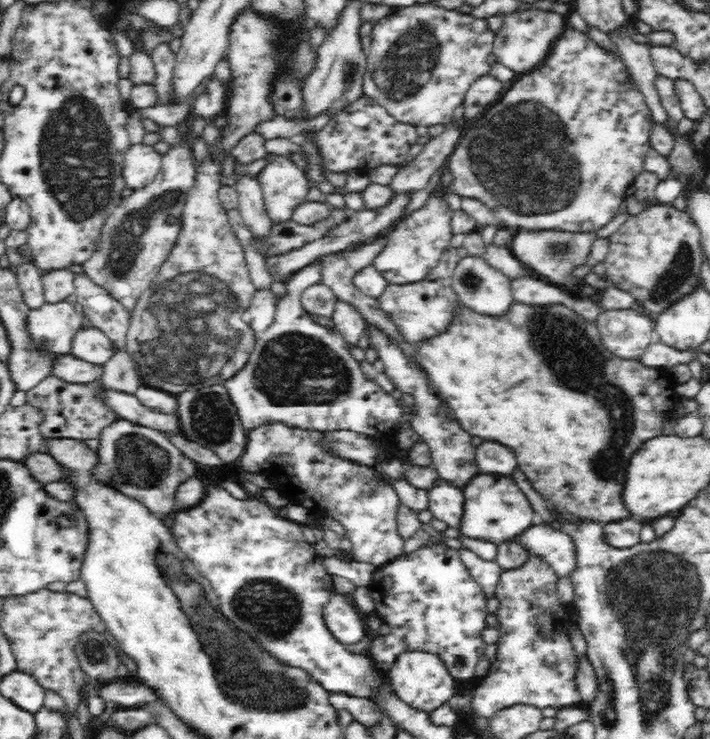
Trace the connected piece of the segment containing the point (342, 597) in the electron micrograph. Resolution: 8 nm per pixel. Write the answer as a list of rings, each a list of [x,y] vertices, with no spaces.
[[[333,592],[324,608],[324,620],[330,632],[346,646],[358,643],[366,636],[369,630],[366,618],[348,593]]]

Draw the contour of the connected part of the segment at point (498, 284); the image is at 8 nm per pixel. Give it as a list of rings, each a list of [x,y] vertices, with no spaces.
[[[467,254],[456,263],[453,274],[453,287],[461,303],[476,314],[502,318],[506,316],[515,300],[511,289],[511,279],[490,266],[482,256]]]

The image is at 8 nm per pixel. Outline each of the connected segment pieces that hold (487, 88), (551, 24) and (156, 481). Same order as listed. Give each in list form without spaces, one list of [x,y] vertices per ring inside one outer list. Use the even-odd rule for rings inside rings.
[[[492,75],[477,78],[467,89],[461,102],[464,106],[463,120],[474,118],[478,112],[486,110],[488,106],[496,103],[505,89]]]
[[[542,10],[522,11],[505,15],[503,26],[497,30],[494,54],[497,62],[504,64],[518,75],[532,70],[548,52],[556,36],[563,29],[566,17]]]
[[[118,417],[102,430],[99,443],[100,464],[94,472],[96,477],[144,504],[154,516],[168,516],[178,510],[180,484],[196,475],[198,464],[168,435],[134,420]]]

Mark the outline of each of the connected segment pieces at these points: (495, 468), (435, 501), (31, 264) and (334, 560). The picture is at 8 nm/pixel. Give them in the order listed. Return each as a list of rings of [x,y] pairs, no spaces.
[[[484,442],[478,446],[478,466],[480,474],[498,474],[498,475],[512,475],[518,468],[516,462],[516,454],[502,446],[502,444],[492,444],[492,442]]]
[[[444,480],[438,483],[429,491],[429,510],[433,517],[442,520],[447,528],[460,528],[466,505],[464,492]]]
[[[27,241],[15,246],[16,254],[20,256],[20,262],[14,265],[16,276],[24,301],[30,308],[36,308],[45,300],[43,297],[43,282],[35,259],[32,259],[32,245]]]
[[[339,555],[324,557],[322,563],[330,575],[340,574],[346,577],[354,587],[368,587],[374,580],[375,572],[379,567],[372,563],[344,559]]]

